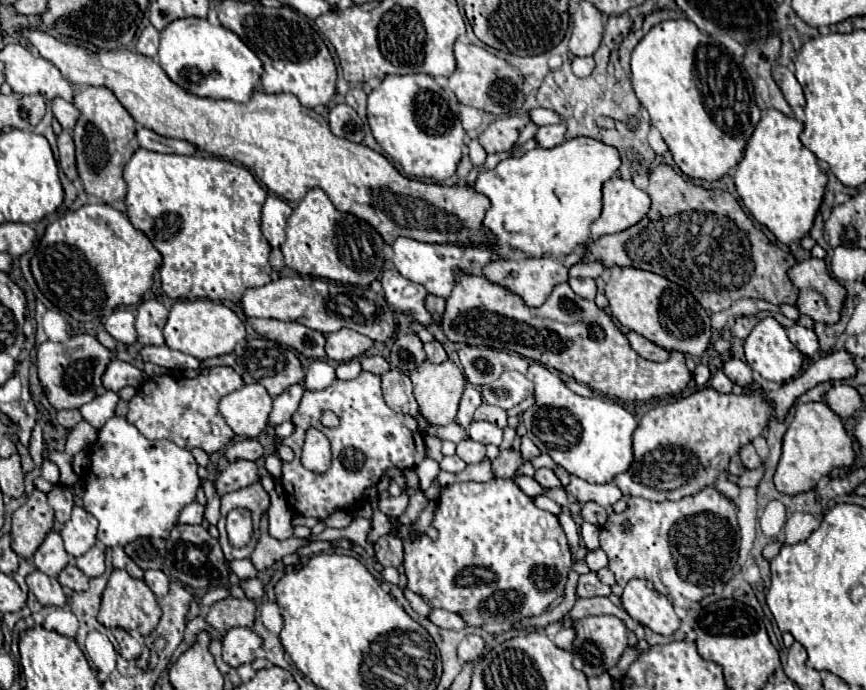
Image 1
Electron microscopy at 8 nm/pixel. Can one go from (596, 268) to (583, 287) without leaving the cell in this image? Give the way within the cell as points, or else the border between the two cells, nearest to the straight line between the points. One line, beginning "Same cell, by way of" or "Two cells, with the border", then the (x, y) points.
Two cells, with the border (568, 277), (583, 277), (595, 279)

